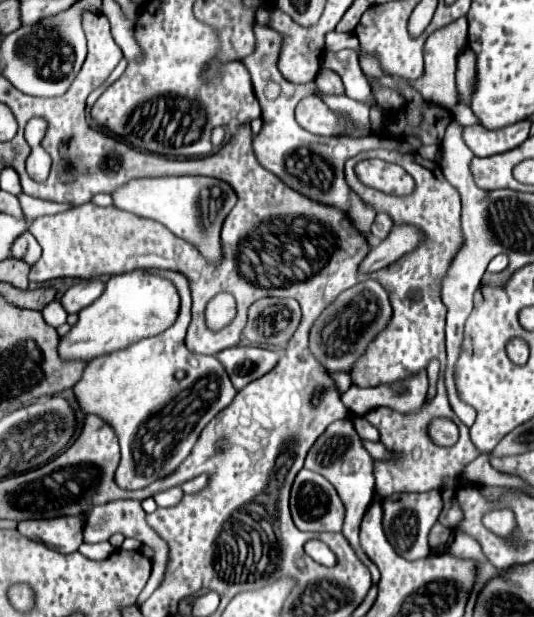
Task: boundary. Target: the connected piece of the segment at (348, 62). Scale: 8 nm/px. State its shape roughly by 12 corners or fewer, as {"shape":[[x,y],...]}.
{"shape":[[325,51],[321,67],[339,73],[351,99],[377,105],[357,51]]}

